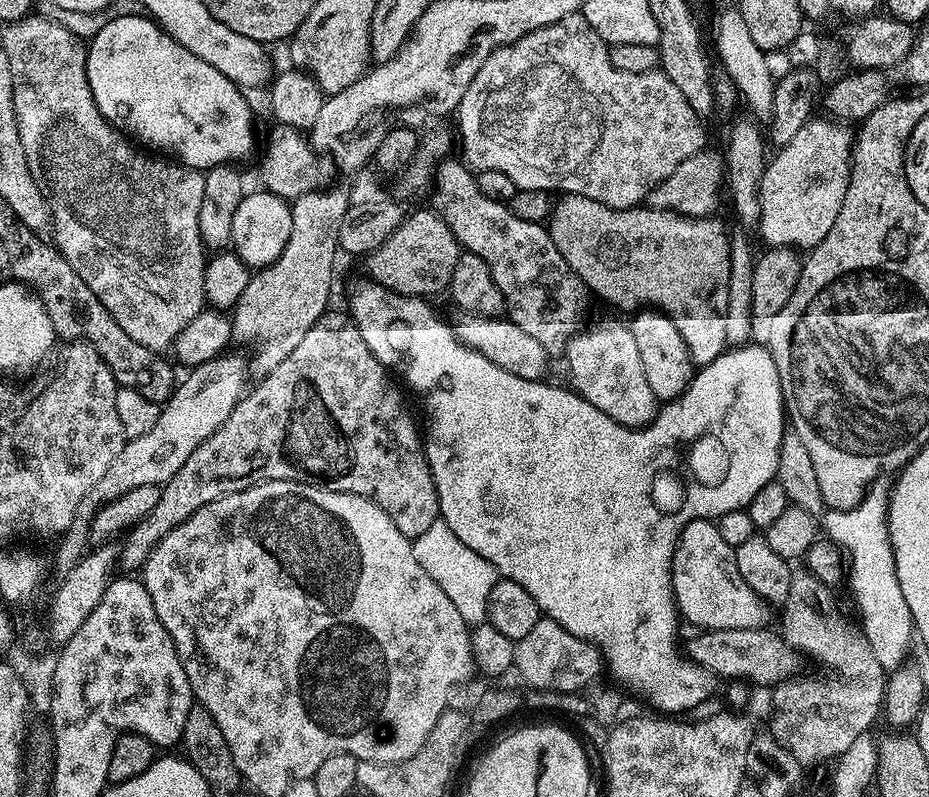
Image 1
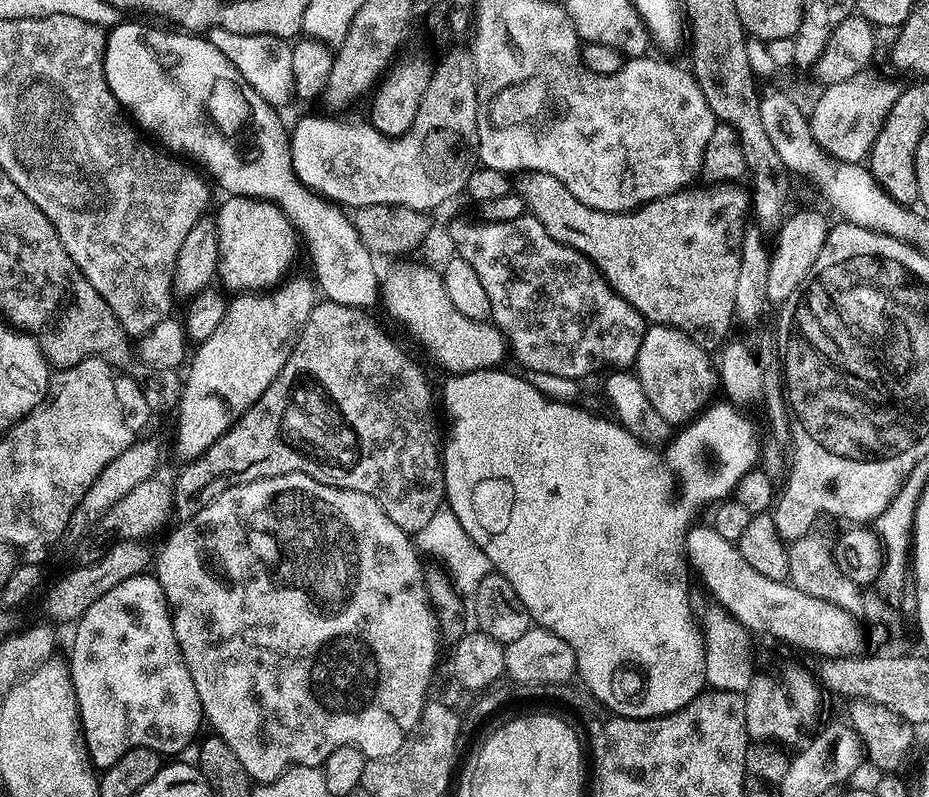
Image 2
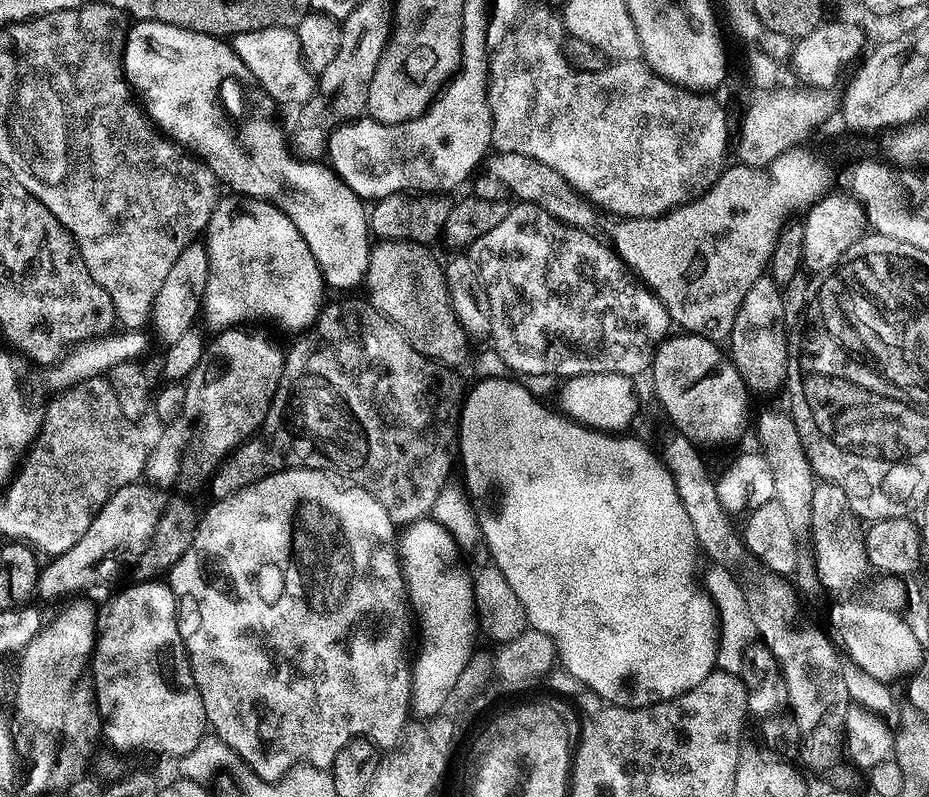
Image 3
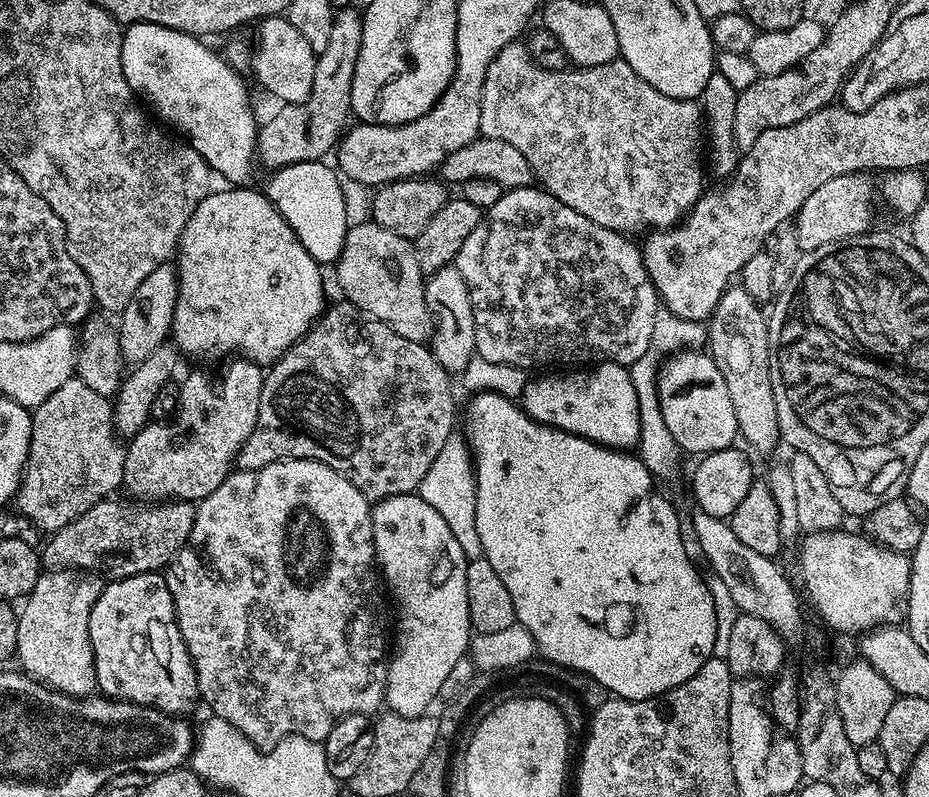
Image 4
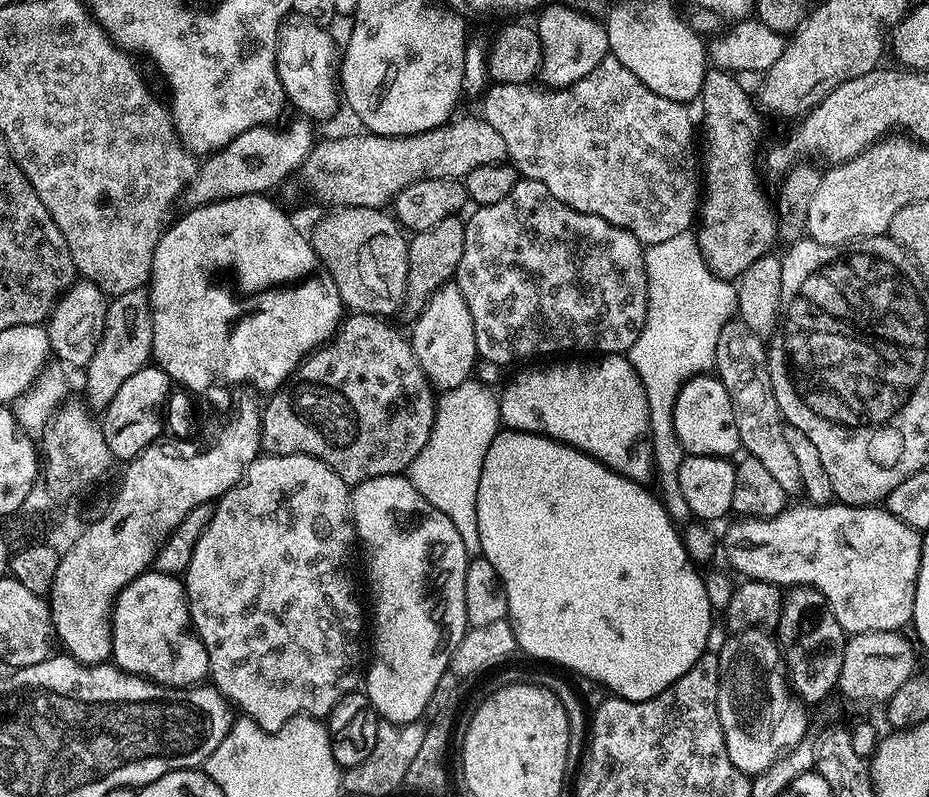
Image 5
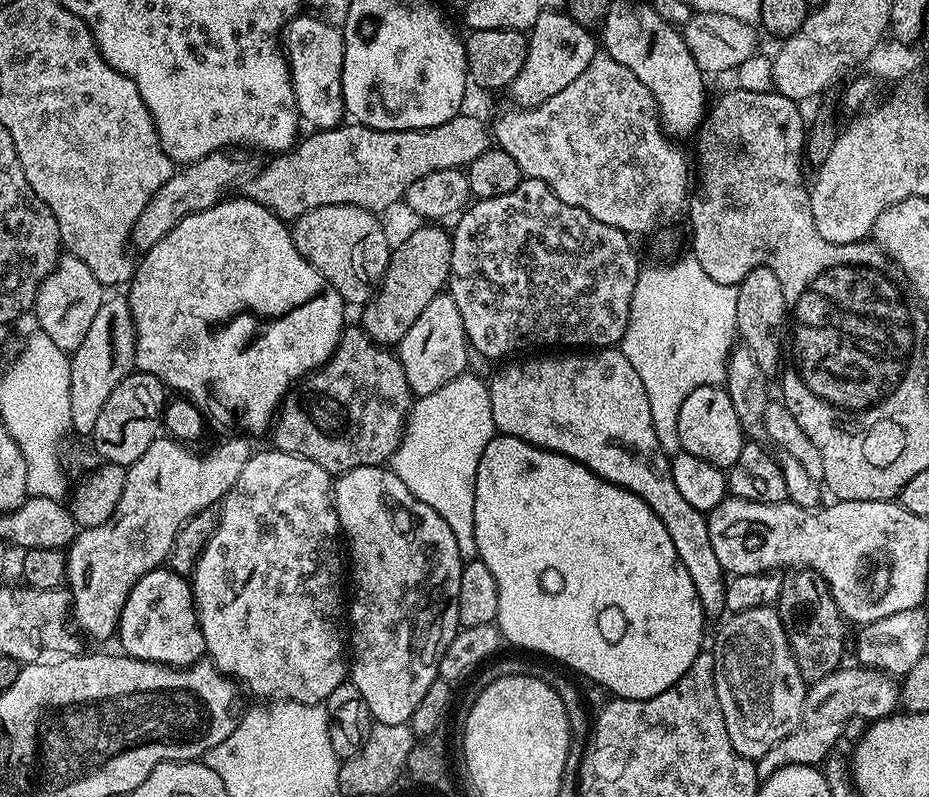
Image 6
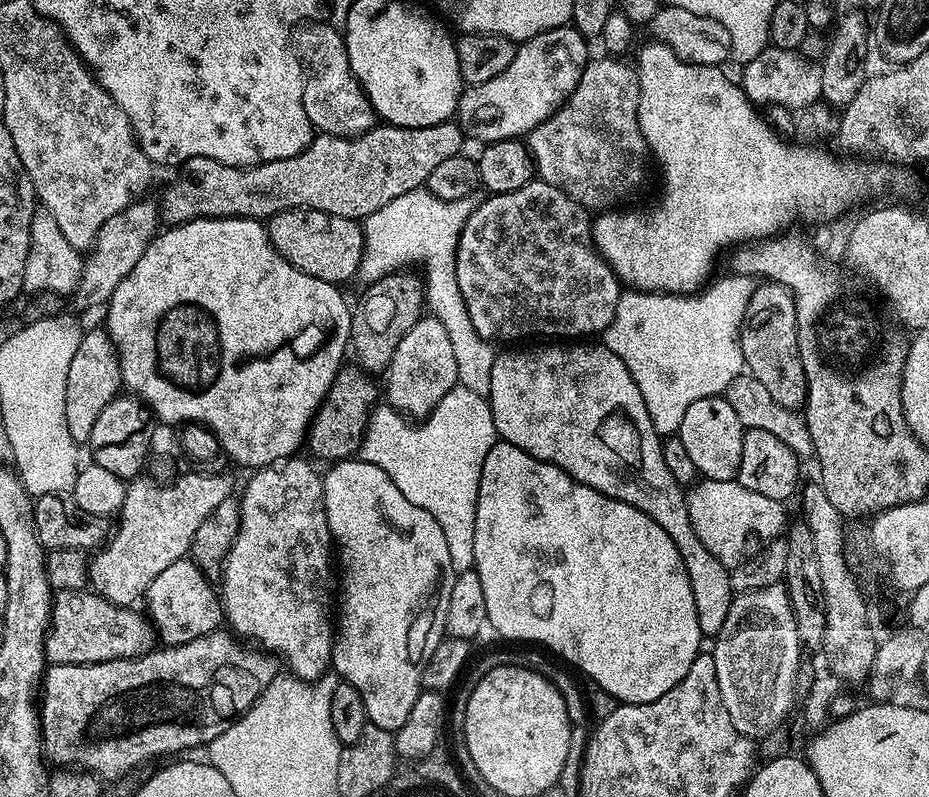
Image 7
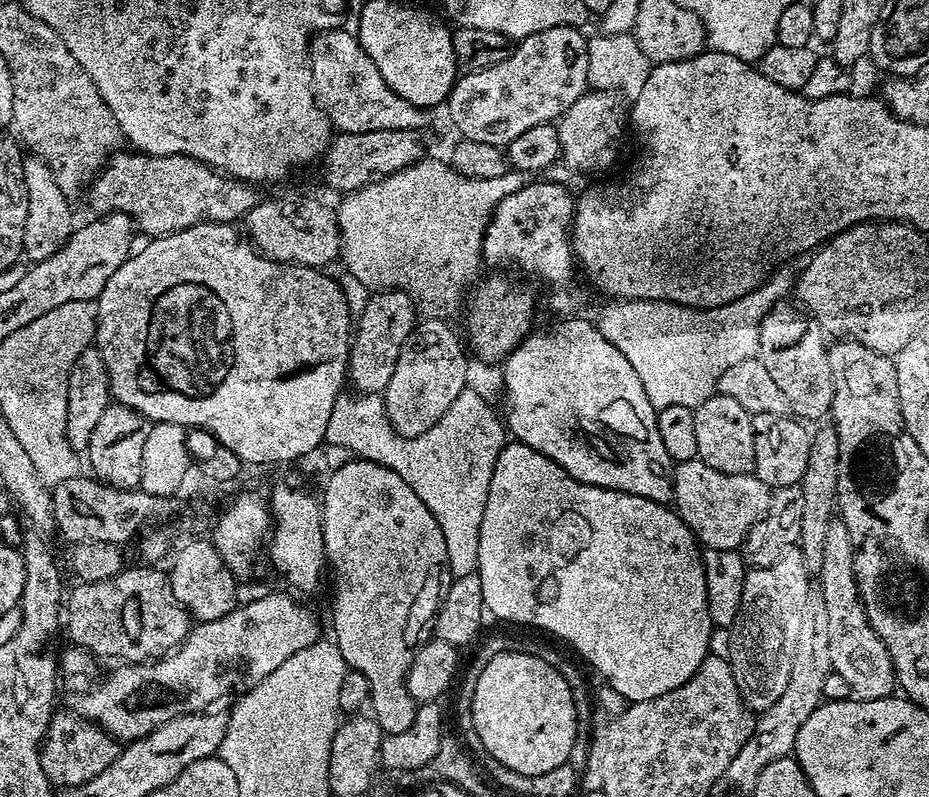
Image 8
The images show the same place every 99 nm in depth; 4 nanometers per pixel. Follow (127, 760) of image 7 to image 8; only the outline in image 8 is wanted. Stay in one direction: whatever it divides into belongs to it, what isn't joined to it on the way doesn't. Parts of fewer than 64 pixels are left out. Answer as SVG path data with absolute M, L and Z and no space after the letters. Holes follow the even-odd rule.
M268 592L249 604L243 604L231 608L222 614L222 618L197 623L175 652L146 664L125 663L116 666L120 668L114 669L101 684L93 683L77 695L80 697L76 700L75 711L89 721L98 722L113 740L131 742L174 718L211 709L217 705L214 703L235 688L247 690L254 687L259 680L278 670L278 666L282 666L290 654L298 654L298 650L306 650L306 646L321 639L319 618L306 605L296 604L295 598L284 592Z

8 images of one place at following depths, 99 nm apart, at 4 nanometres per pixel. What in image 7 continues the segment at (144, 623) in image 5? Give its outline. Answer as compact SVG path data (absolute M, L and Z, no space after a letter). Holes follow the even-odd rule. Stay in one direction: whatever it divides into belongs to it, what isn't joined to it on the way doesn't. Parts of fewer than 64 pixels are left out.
M185 558L166 566L154 582L150 582L146 593L148 608L146 615L152 621L159 643L164 646L194 642L206 634L217 631L224 620L224 610L220 606L218 588L197 566L195 560Z

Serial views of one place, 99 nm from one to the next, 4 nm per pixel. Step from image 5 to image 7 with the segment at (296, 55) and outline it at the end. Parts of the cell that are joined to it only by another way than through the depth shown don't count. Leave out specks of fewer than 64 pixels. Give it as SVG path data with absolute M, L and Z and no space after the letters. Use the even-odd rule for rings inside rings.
M308 22L298 32L298 55L304 66L304 105L313 129L330 136L358 136L377 127L378 117L364 87L352 72L344 32L331 23Z

